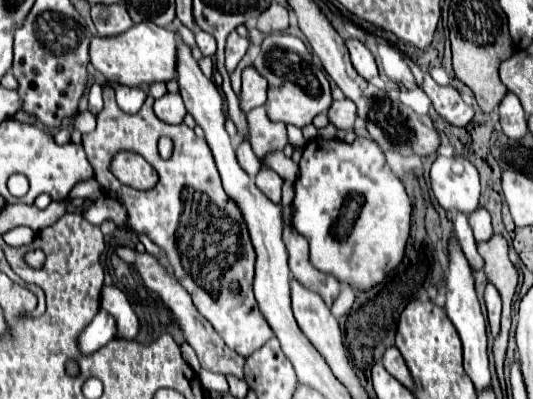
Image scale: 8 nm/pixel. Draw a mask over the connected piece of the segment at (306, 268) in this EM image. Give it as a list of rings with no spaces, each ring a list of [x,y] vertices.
[[[284,228],[284,244],[288,248],[290,256],[290,272],[294,280],[298,280],[304,288],[320,294],[328,306],[338,298],[340,294],[340,284],[334,280],[334,276],[324,274],[316,270],[310,260],[308,260],[308,248],[304,236],[298,236],[292,228]]]

